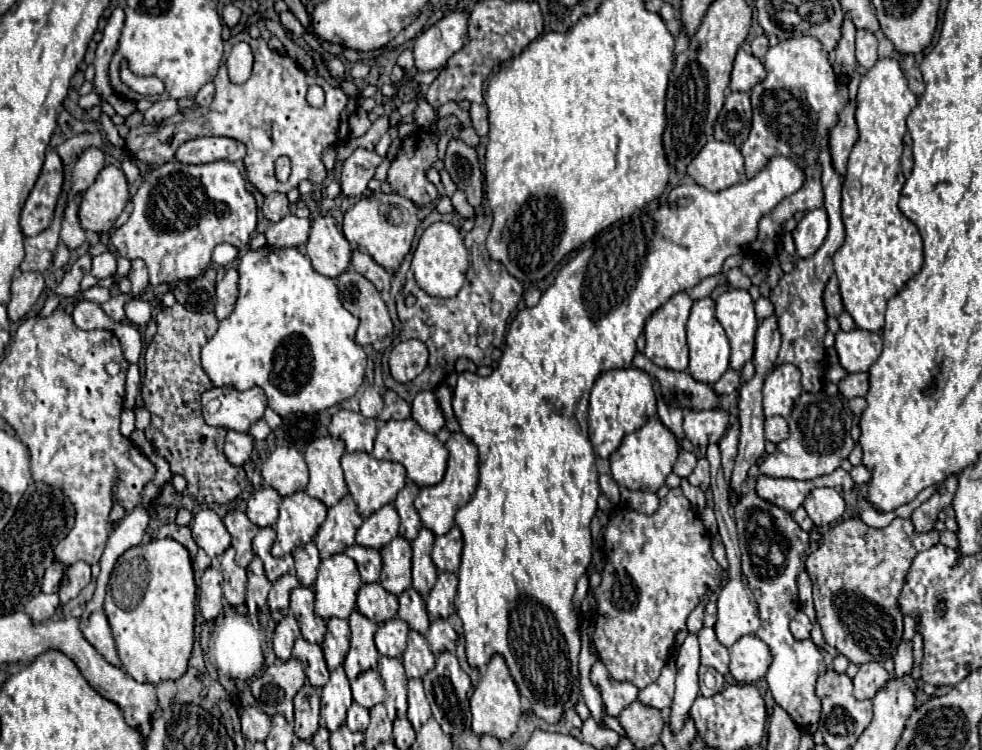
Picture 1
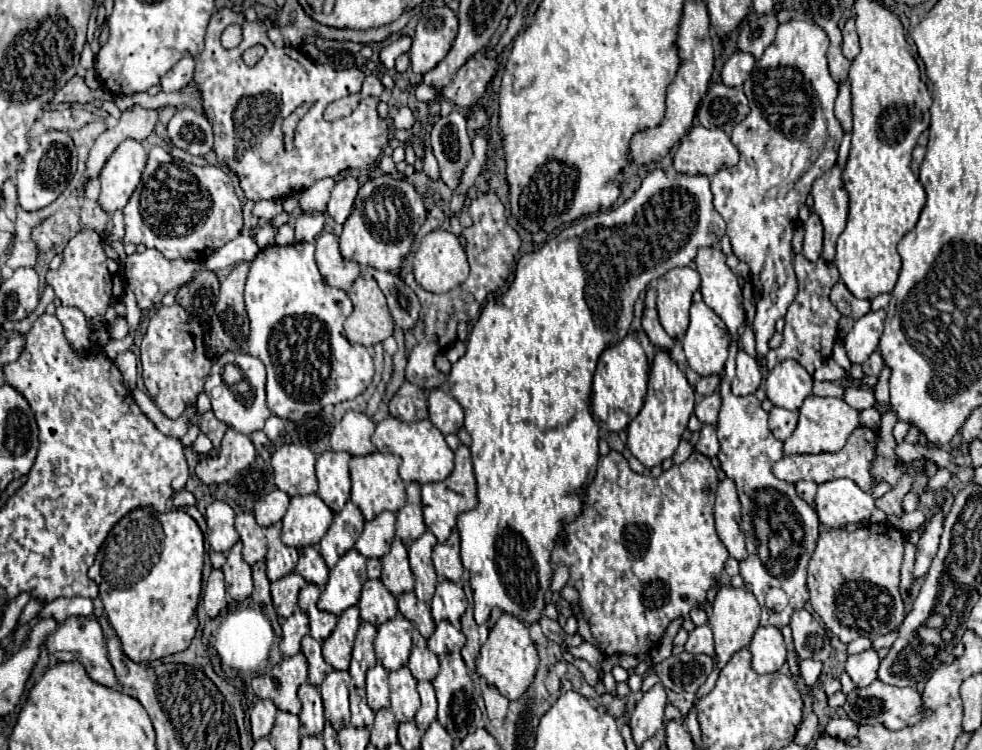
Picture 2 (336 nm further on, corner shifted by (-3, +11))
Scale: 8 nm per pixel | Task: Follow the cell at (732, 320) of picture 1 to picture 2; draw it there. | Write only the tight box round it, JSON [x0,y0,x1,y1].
[697,246,745,380]

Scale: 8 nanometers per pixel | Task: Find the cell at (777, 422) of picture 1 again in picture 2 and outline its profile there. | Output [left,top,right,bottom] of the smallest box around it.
[769,406,799,442]

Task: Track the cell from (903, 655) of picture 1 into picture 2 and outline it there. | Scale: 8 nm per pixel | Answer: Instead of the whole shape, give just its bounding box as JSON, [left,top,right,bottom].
[913,510,943,580]

